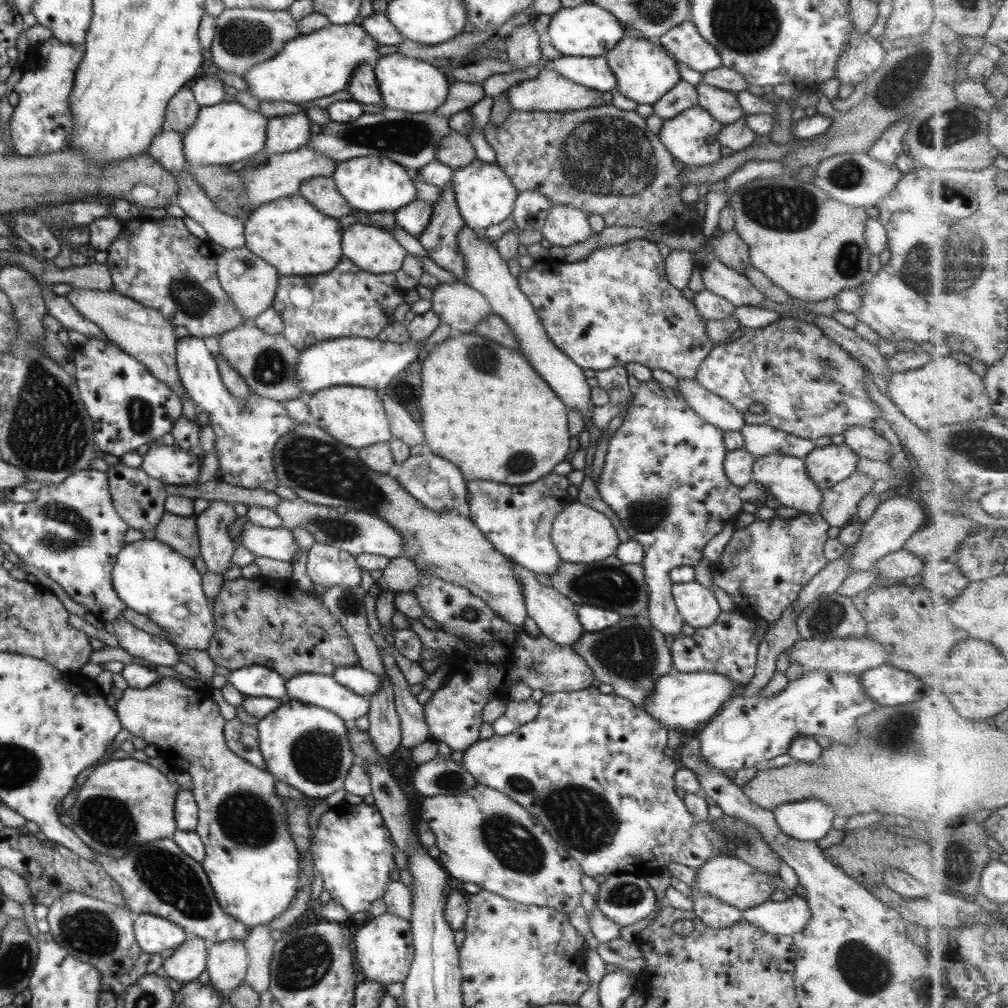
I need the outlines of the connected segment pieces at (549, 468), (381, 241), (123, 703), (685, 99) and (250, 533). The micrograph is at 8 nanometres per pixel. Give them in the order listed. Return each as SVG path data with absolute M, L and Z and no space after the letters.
M458 333L451 335L448 339L444 340L442 343L437 343L433 350L428 352L427 356L421 362L421 398L419 398L419 408L421 408L421 426L423 426L423 436L424 442L427 446L429 446L431 453L440 456L443 460L449 460L451 464L454 464L461 473L463 480L465 482L470 480L490 480L491 482L496 482L499 484L506 484L506 485L524 485L535 482L538 478L545 476L553 471L553 468L556 464L559 464L563 460L565 456L565 452L567 452L567 448L569 448L569 433L567 430L567 421L566 421L566 414L568 413L565 409L565 405L561 403L557 399L557 396L551 389L539 378L539 375L531 368L531 365L522 357L520 352L513 349L505 348L500 344L492 342L485 337L481 337L478 335L474 335L472 333Z
M355 222L342 230L342 257L353 262L356 268L373 275L395 273L400 270L403 259L407 255L405 249L395 241L387 230L374 227L371 224Z
M159 677L158 680L147 688L137 689L127 687L125 690L122 690L121 696L117 699L114 709L118 716L120 727L129 732L129 737L139 737L143 742L147 742L147 745L154 745L158 748L159 753L167 756L169 760L175 758L175 760L177 760L177 766L181 768L185 766L185 771L191 777L191 783L193 784L191 792L198 807L198 822L194 831L198 834L204 846L204 857L200 865L207 876L213 896L217 904L221 907L221 910L223 910L225 914L232 916L235 920L238 920L241 924L244 924L248 929L265 925L281 914L281 912L287 908L289 902L293 900L298 891L299 884L298 852L295 850L295 845L286 827L285 809L283 809L283 805L281 805L281 798L275 793L274 777L266 771L257 769L254 765L247 763L247 760L233 755L233 753L227 749L222 734L225 721L219 714L217 706L210 701L208 690L206 688L195 689L185 687L181 681L171 677Z
M680 80L667 90L661 98L658 98L651 105L651 108L655 116L665 120L696 105L697 97L694 86L689 86L689 83Z
M247 521L242 524L240 531L240 546L249 550L254 556L283 562L295 560L294 556L298 547L291 530L283 527L257 526Z

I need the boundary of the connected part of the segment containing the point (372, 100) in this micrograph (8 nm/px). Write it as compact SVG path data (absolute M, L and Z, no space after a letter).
M357 65L347 79L345 90L351 94L351 99L357 103L373 106L382 104L372 65Z

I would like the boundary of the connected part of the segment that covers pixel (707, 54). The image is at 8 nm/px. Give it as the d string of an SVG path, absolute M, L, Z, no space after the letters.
M691 20L665 31L657 41L677 62L701 74L721 67L719 53L697 32Z

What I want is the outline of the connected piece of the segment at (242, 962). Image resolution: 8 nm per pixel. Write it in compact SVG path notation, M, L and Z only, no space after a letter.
M241 940L207 944L205 970L211 986L227 992L243 984L248 958Z

